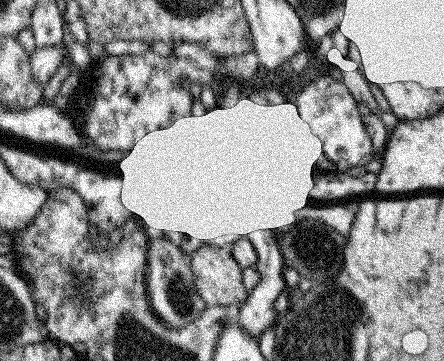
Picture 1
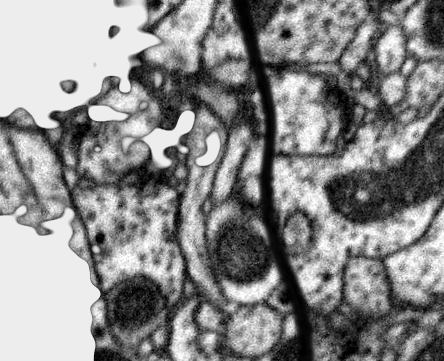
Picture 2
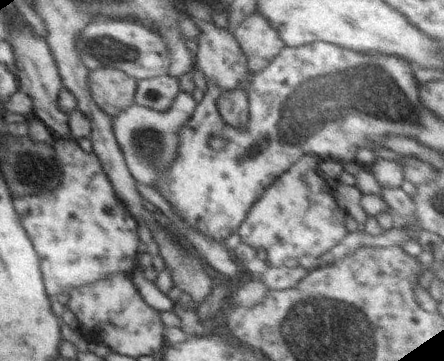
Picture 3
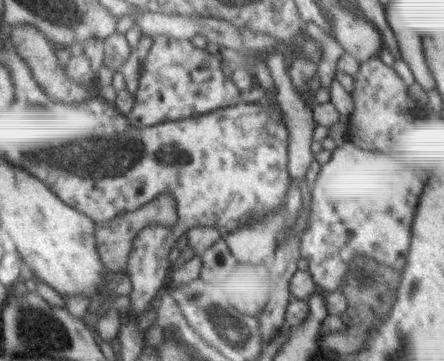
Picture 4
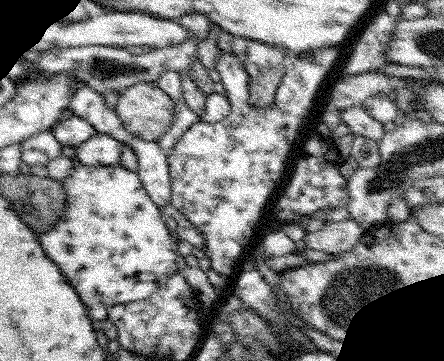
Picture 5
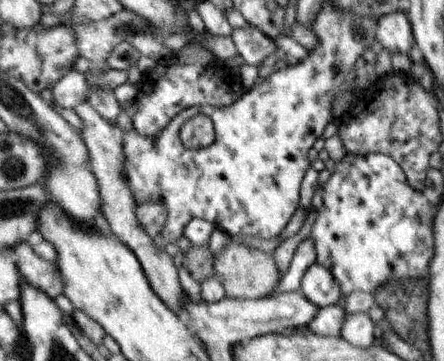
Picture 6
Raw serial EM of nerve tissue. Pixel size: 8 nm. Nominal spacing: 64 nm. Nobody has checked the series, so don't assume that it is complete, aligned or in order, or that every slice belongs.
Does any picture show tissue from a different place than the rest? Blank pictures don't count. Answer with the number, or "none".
none

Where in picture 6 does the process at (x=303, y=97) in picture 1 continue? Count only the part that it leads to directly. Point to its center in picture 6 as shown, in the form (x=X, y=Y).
(x=395, y=119)

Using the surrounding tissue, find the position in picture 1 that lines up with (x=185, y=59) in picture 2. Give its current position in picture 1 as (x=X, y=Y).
(x=273, y=48)

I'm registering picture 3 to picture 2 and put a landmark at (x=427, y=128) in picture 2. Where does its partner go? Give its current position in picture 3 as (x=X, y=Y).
(x=394, y=127)

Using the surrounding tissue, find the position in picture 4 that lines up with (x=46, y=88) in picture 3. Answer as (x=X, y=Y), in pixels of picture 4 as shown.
(x=299, y=331)

